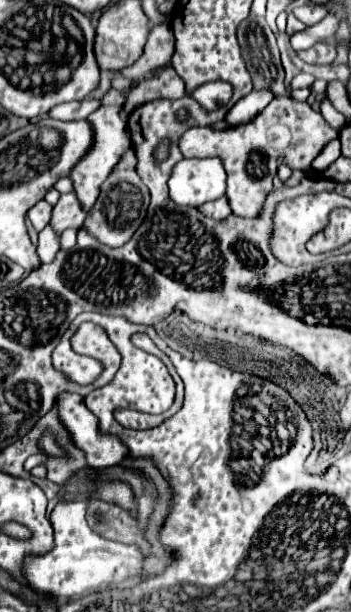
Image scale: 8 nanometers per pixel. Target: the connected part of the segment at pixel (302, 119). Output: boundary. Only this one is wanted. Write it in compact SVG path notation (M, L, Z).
M276 97L262 113L258 113L252 121L244 123L244 125L236 125L236 127L228 127L224 131L212 131L208 127L192 127L190 131L186 131L180 139L180 151L184 157L218 157L224 163L224 169L228 173L228 189L226 189L226 197L230 201L232 213L238 217L248 217L248 219L256 219L262 213L264 201L268 197L268 193L272 191L272 179L276 175L278 165L282 163L282 139L290 135L294 137L290 141L290 165L298 165L298 169L310 169L314 157L322 151L322 147L332 141L332 127L324 121L324 117L320 115L320 111L314 111L306 101L294 101L290 97Z

